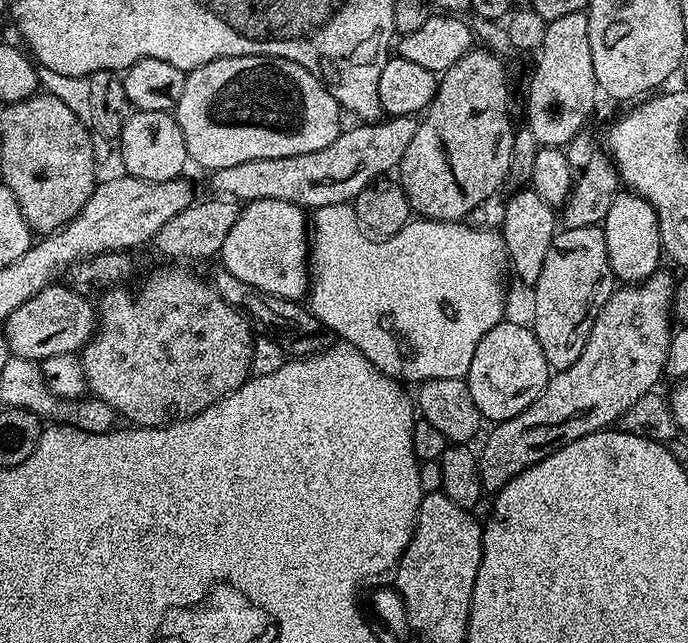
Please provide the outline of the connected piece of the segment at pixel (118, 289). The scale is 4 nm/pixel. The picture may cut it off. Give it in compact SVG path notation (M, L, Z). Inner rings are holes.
M172 266L169 272L160 272L152 276L140 292L135 292L132 286L112 286L103 293L98 300L98 327L88 345L79 353L78 359L84 371L84 382L87 391L95 399L106 402L111 406L117 417L125 416L129 425L137 428L164 428L167 424L177 424L180 420L189 420L191 416L197 416L202 410L206 410L214 402L218 402L223 396L229 396L234 390L243 386L252 372L252 349L254 347L254 329L249 317L238 307L232 307L219 296L212 284L207 279L199 280L192 272L183 272L183 267Z

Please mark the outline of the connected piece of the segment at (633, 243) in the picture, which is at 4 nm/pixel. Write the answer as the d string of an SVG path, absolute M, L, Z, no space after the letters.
M620 194L612 201L610 210L606 214L602 225L606 250L608 251L608 265L612 268L613 277L620 282L639 282L648 279L653 272L661 267L662 249L660 246L660 223L656 212L649 200L635 194Z

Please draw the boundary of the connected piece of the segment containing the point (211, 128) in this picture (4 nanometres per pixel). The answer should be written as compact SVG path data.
M227 56L187 73L174 115L186 138L189 161L207 170L239 166L241 162L254 162L258 158L314 154L314 150L330 146L342 131L342 109L327 86L310 74L310 70L289 60L277 60L275 56Z

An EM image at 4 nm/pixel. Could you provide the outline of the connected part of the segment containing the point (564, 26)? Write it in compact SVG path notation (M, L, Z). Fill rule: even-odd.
M587 11L548 21L546 38L535 60L536 69L528 84L526 126L540 146L567 146L574 137L581 135L583 128L580 127L587 122L598 97L594 62L590 58Z

